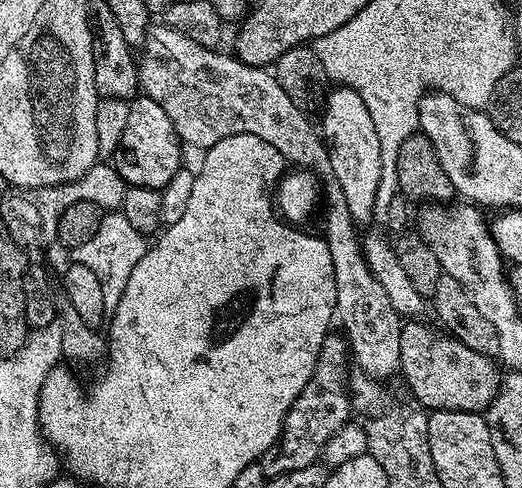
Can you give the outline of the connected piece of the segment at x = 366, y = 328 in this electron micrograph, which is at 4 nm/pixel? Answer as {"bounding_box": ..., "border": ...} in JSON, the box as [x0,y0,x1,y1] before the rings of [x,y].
{"bounding_box":[137,23,403,379],"border":[[[164,23],[150,24],[149,28],[145,31],[145,43],[139,53],[139,60],[137,61],[137,80],[139,82],[139,89],[144,96],[155,99],[155,103],[159,103],[159,107],[163,107],[163,111],[167,111],[167,119],[171,119],[171,123],[175,127],[175,131],[182,139],[186,146],[194,145],[198,151],[210,149],[215,143],[219,143],[219,139],[227,139],[231,135],[256,135],[258,139],[271,139],[273,144],[277,146],[281,154],[288,154],[288,157],[296,165],[302,165],[304,169],[313,169],[316,173],[322,176],[321,184],[325,191],[325,201],[327,208],[324,210],[323,216],[325,218],[325,242],[331,251],[331,267],[335,267],[335,287],[337,288],[337,312],[336,316],[339,318],[339,325],[343,330],[344,336],[347,338],[347,344],[351,350],[352,360],[355,362],[362,374],[370,379],[382,379],[381,377],[389,377],[394,372],[398,372],[400,363],[400,335],[403,326],[402,314],[396,313],[391,307],[391,301],[387,299],[387,293],[383,291],[383,287],[379,287],[379,279],[375,279],[375,275],[371,275],[371,271],[367,267],[365,257],[361,254],[361,240],[359,238],[358,226],[351,219],[351,211],[347,211],[347,198],[343,196],[343,187],[339,187],[339,183],[335,179],[335,171],[331,171],[331,159],[329,158],[329,146],[325,144],[324,140],[319,136],[318,130],[309,126],[309,121],[306,110],[301,109],[291,99],[291,95],[287,95],[287,91],[283,91],[283,87],[279,87],[276,76],[268,68],[259,65],[248,65],[243,63],[236,57],[230,55],[228,52],[221,53],[217,49],[204,49],[199,43],[195,43],[191,39],[187,39],[185,35],[179,31],[175,31]]]}

